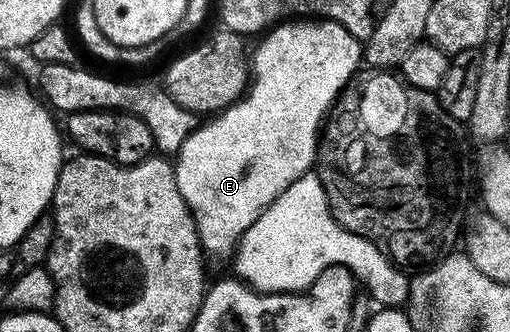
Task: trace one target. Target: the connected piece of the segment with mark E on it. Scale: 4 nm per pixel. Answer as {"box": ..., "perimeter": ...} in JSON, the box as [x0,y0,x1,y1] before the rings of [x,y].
{"box":[173,20,364,255],"perimeter":[[[286,20],[275,25],[262,40],[258,46],[259,62],[252,66],[252,85],[244,97],[211,117],[214,119],[210,123],[207,121],[192,131],[176,153],[178,162],[173,163],[180,196],[184,196],[187,208],[194,215],[198,239],[207,255],[233,255],[245,230],[297,178],[311,173],[318,156],[320,131],[338,95],[364,58],[363,43],[340,23],[329,20]]]}

